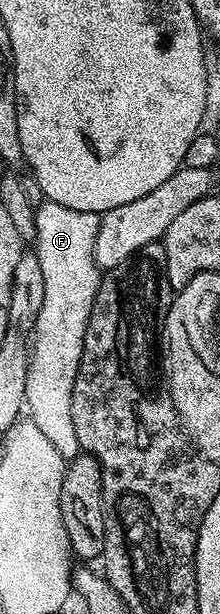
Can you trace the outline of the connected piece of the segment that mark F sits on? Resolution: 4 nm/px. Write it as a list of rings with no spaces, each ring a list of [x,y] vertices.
[[[45,201],[36,208],[37,225],[35,252],[39,266],[43,269],[44,298],[39,311],[37,325],[32,333],[29,372],[27,373],[25,407],[28,418],[47,436],[47,441],[65,460],[74,459],[81,453],[75,432],[75,421],[71,421],[71,393],[83,353],[83,337],[87,329],[89,314],[95,301],[95,293],[101,284],[102,272],[95,261],[95,241],[99,237],[101,215],[95,211],[67,209],[67,205]]]

